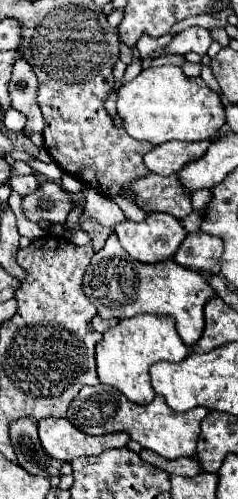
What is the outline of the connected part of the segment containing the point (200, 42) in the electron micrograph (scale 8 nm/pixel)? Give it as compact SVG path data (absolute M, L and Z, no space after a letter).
M190 27L182 33L176 33L172 37L172 41L160 49L154 51L154 57L162 57L162 55L186 55L190 51L198 53L198 55L206 55L208 47L212 43L212 37L206 29L202 27Z

